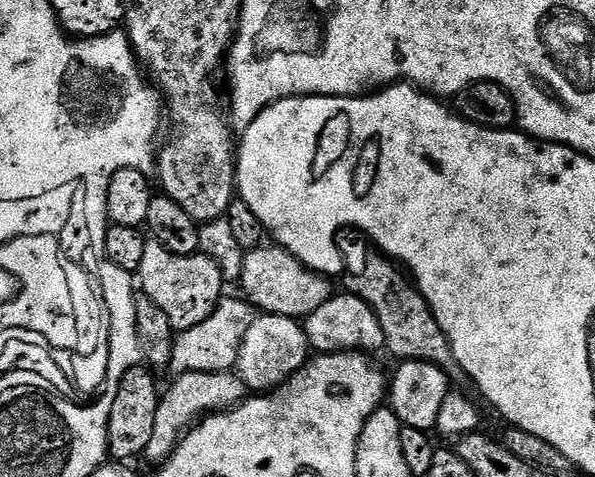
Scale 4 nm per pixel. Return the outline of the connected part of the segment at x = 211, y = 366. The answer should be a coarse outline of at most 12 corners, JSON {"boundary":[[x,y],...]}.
{"boundary":[[222,297],[211,316],[173,340],[174,371],[237,365],[255,310]]}

